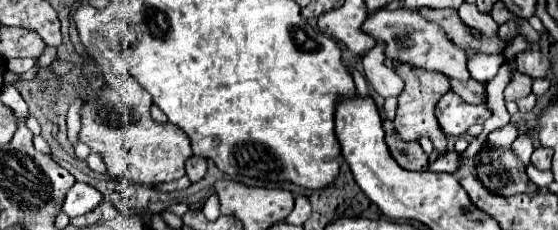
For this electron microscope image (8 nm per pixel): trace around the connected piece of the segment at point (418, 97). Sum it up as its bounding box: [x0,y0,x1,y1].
[395,65,449,153]

